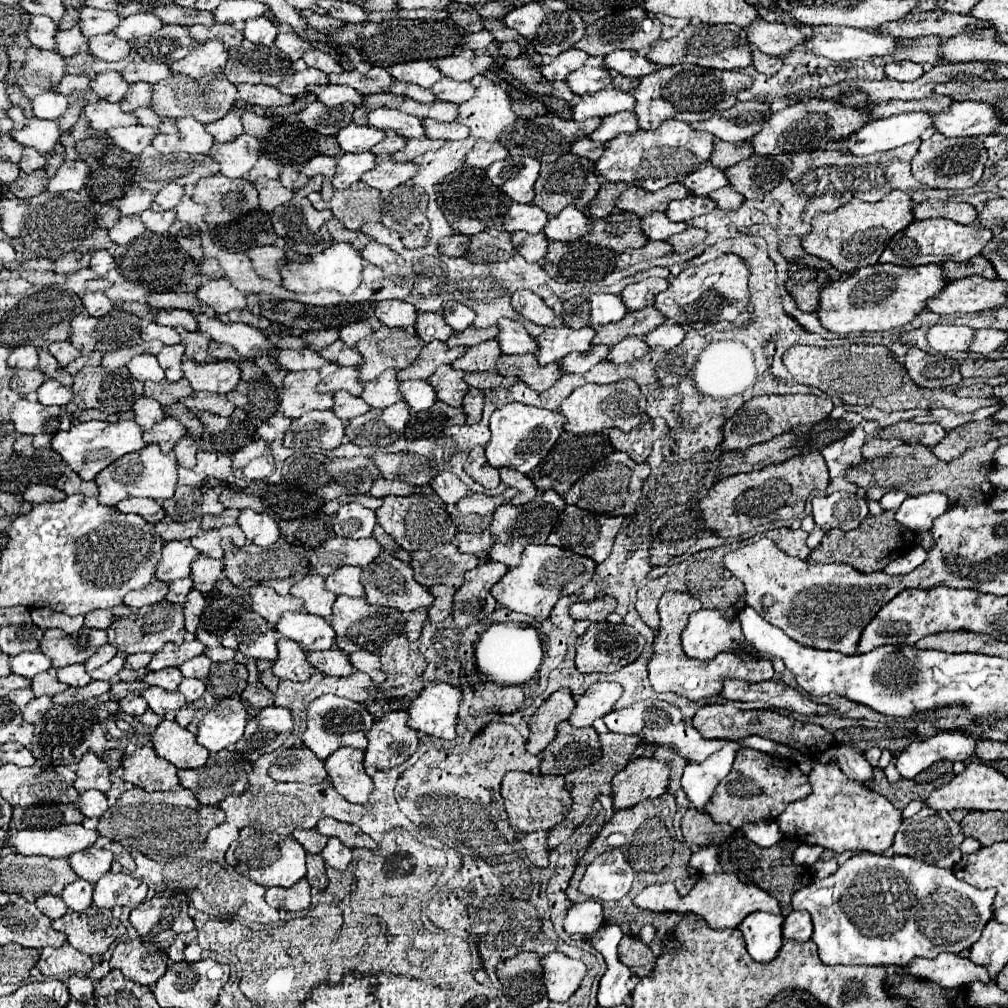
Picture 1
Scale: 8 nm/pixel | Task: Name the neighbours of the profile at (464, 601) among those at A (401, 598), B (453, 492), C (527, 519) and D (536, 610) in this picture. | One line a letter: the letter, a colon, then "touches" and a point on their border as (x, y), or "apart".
A: apart
B: apart
C: touches (498, 562)
D: touches (496, 583)

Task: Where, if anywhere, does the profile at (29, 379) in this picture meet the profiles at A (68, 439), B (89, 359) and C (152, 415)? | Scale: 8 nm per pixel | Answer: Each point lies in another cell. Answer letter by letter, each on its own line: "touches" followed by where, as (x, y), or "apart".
A: apart
B: apart
C: apart

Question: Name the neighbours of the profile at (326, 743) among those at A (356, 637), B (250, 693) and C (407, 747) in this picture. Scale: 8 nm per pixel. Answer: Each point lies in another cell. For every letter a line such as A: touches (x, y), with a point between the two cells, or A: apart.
A: apart
B: apart
C: touches (366, 735)

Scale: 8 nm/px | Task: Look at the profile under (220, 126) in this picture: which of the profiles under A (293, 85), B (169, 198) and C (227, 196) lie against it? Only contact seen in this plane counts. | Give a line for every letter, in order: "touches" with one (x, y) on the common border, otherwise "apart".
A: apart
B: apart
C: apart

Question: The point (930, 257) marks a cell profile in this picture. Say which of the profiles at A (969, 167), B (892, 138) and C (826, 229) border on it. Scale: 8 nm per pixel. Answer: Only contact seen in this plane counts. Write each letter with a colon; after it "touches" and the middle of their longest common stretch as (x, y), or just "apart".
A: apart
B: apart
C: touches (893, 236)

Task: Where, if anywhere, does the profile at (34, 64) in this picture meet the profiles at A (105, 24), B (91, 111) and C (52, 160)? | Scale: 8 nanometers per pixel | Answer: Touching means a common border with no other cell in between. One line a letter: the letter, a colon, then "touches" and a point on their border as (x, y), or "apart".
A: apart
B: apart
C: apart

